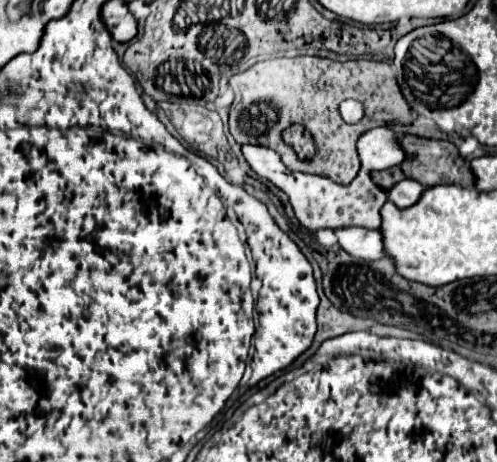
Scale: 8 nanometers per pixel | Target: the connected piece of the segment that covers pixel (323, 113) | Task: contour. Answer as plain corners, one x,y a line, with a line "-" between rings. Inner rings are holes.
292,57
260,61
244,73
230,77
236,99
230,107
230,133
236,143
264,145
280,153
284,165
292,171
314,173
330,177
340,185
348,185
358,175
356,141
370,127
380,125
410,125
418,117
398,87
394,69
382,61
330,61
322,57
-
344,99
358,99
364,105
364,117
356,125
348,125
338,115
338,105
-
290,125
304,125
310,129
316,155
308,161
298,159
294,149
284,145
282,131

